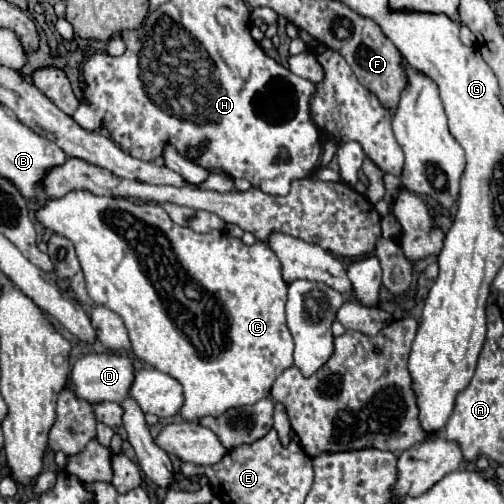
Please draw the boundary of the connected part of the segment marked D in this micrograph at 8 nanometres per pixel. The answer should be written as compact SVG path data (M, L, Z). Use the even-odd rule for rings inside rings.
M103 352L103 354L87 354L87 356L79 358L73 366L71 380L73 380L77 396L87 400L89 404L97 404L97 402L103 402L103 400L121 402L129 394L129 388L135 380L135 372L137 370L135 370L133 358L123 356L123 354Z

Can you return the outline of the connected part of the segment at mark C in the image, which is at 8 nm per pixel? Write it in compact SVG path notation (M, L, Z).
M69 192L69 196L57 198L57 200L49 200L45 202L39 210L37 210L37 220L53 230L59 236L69 238L75 244L79 262L81 262L81 270L85 274L85 282L87 282L87 292L93 298L93 302L107 306L109 310L117 312L123 322L125 328L129 332L129 340L131 340L131 348L135 350L135 356L151 366L155 366L157 370L177 378L183 384L183 394L185 394L185 404L181 408L181 416L183 420L189 422L197 422L201 416L213 414L219 416L223 414L227 408L235 408L235 406L245 406L245 404L255 404L261 398L267 398L273 386L273 380L287 368L293 366L293 338L289 336L289 330L285 326L285 302L287 302L287 282L283 280L281 274L281 262L275 256L275 252L269 248L269 244L263 242L255 242L253 246L243 244L239 238L229 236L223 230L213 230L207 234L195 234L191 228L181 228L177 226L167 212L163 210L161 204L157 202L149 202L149 204L135 204L127 198L103 198L103 196L93 196L91 192Z

